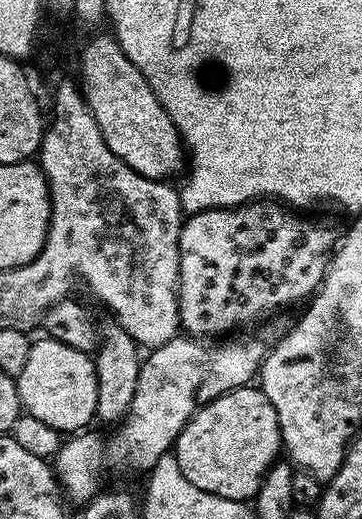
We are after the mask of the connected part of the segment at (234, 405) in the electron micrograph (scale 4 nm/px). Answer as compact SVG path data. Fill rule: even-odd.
M257 385L237 387L200 407L179 433L175 454L179 469L191 485L212 495L244 503L257 494L263 477L282 454L279 417Z

